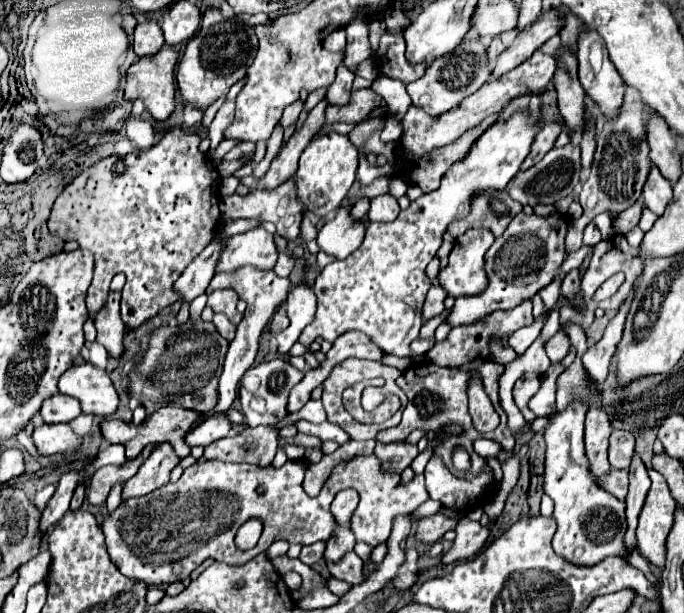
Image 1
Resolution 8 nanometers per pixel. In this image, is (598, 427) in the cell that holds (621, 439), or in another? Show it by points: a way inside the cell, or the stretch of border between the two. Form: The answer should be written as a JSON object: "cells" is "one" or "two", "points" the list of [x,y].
{"cells":"two","points":[[611,468],[610,461],[608,458],[608,450],[609,437],[612,430]]}

